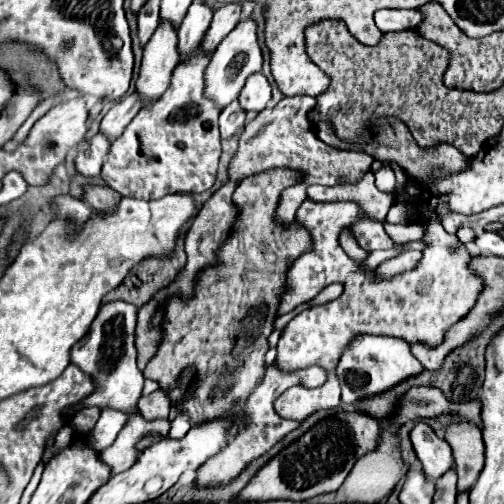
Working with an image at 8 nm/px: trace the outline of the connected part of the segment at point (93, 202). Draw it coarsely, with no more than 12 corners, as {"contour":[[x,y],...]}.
{"contour":[[86,186],[84,200],[98,212],[110,212],[118,202],[108,186]]}

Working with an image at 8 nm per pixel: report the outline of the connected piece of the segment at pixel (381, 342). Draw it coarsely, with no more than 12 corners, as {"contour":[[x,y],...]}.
{"contour":[[360,336],[336,372],[342,402],[384,394],[424,368],[404,340]]}

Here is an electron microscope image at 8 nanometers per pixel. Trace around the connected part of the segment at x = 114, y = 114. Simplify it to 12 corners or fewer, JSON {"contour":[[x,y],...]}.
{"contour":[[130,92],[102,118],[100,132],[116,140],[140,112],[142,98]]}

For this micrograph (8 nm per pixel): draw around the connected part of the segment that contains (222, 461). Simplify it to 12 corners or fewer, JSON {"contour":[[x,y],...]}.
{"contour":[[272,362],[246,402],[248,422],[196,470],[196,486],[236,480],[298,422],[274,400],[292,386],[316,388],[326,370],[284,372]]}

